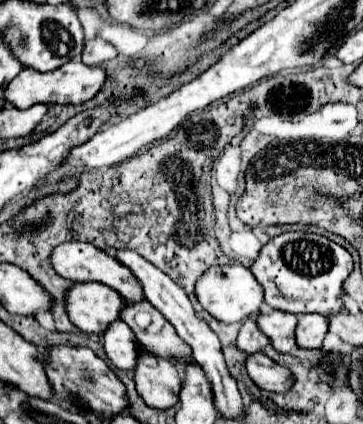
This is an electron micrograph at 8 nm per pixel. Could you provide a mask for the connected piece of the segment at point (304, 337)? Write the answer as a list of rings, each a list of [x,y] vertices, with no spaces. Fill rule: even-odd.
[[[302,315],[296,325],[296,345],[300,349],[320,349],[328,331],[328,321],[322,315]]]

